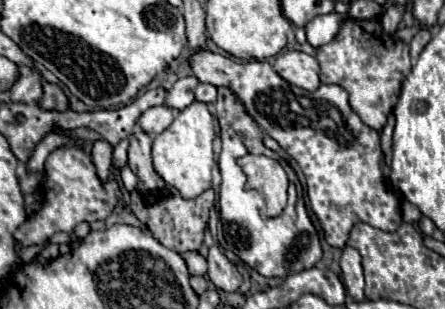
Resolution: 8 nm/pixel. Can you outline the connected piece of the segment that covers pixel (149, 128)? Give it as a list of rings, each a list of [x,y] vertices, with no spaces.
[[[160,105],[160,107],[152,107],[150,111],[144,111],[138,119],[138,125],[142,127],[144,133],[156,137],[158,133],[162,133],[162,129],[168,129],[172,121],[174,121],[174,111]]]

